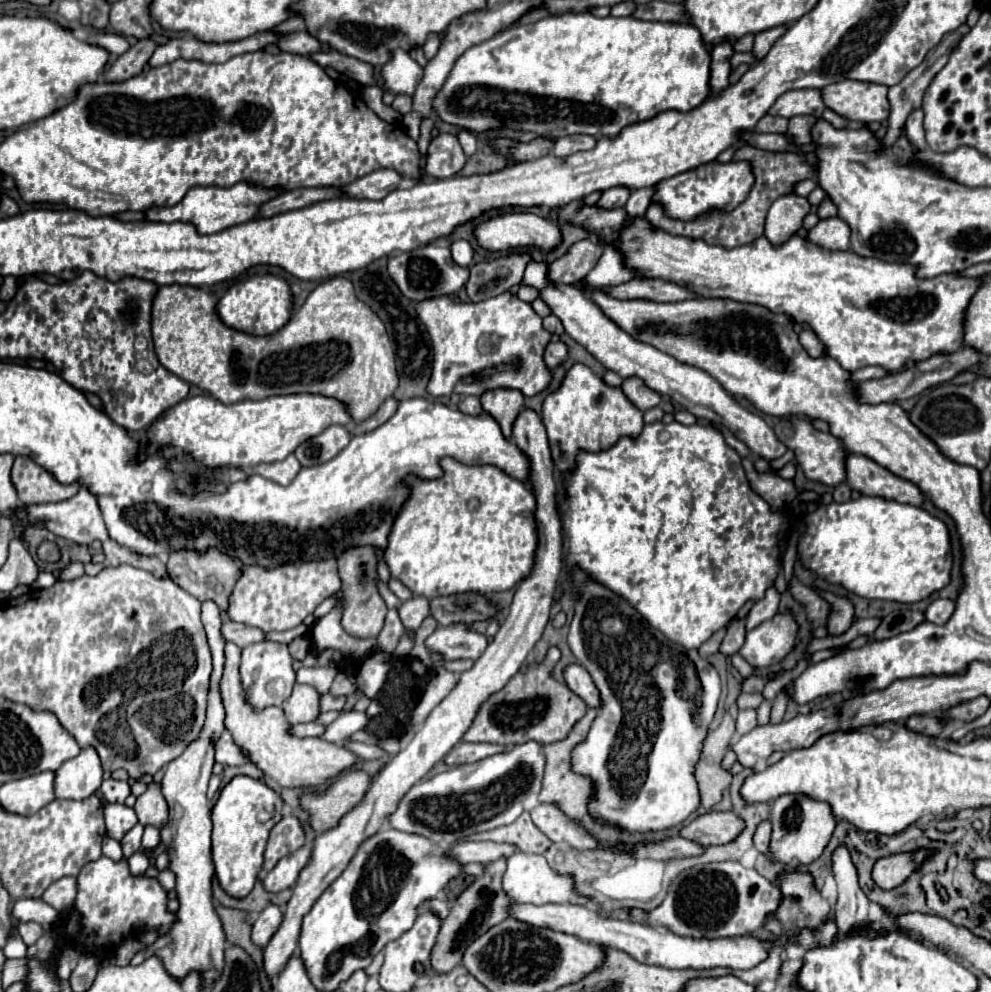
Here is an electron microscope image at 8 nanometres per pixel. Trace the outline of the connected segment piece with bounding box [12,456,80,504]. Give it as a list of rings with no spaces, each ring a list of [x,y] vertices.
[[[18,456],[12,466],[12,484],[22,504],[46,504],[72,498],[80,488],[78,484],[58,484],[50,472],[42,472],[28,456]]]

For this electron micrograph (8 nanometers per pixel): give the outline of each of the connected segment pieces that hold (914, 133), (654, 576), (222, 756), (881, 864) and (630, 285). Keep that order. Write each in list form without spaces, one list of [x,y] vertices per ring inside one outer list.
[[[914,110],[908,120],[906,120],[906,138],[910,144],[914,144],[916,148],[926,148],[926,140],[924,140],[924,128],[922,128],[922,120],[924,120],[924,112],[922,110]]]
[[[652,422],[652,424],[644,424],[644,430],[640,436],[630,438],[630,436],[622,436],[618,438],[616,444],[612,444],[606,450],[600,452],[578,452],[574,468],[566,470],[560,474],[560,496],[556,500],[558,504],[558,512],[562,518],[562,530],[566,534],[568,540],[568,570],[572,574],[572,570],[582,570],[586,572],[586,576],[598,584],[602,584],[604,588],[612,590],[614,594],[622,596],[630,606],[634,606],[644,620],[648,620],[648,624],[656,630],[660,630],[668,640],[680,644],[682,648],[698,648],[700,644],[704,644],[716,630],[720,630],[722,626],[726,626],[736,612],[748,602],[758,602],[764,598],[764,592],[774,586],[776,576],[782,568],[782,558],[786,552],[786,546],[780,548],[780,542],[788,542],[788,536],[791,528],[790,518],[783,510],[772,510],[770,504],[766,500],[762,500],[750,486],[746,472],[742,468],[742,458],[736,454],[736,450],[732,450],[726,442],[724,436],[710,428],[710,426],[700,426],[700,424],[692,424],[692,426],[684,426],[680,422]]]
[[[224,730],[212,744],[214,744],[214,760],[216,762],[220,762],[224,766],[240,766],[240,764],[248,762],[246,756],[242,756],[238,752],[238,746],[234,744],[230,732]]]
[[[918,850],[912,854],[894,854],[880,858],[874,864],[872,880],[884,890],[892,890],[900,886],[914,872],[914,868],[918,868],[918,864],[926,858],[926,854],[928,854],[926,850]]]
[[[632,278],[628,282],[616,284],[616,286],[604,286],[602,292],[606,292],[612,298],[618,300],[654,300],[654,302],[680,302],[694,298],[692,292],[686,292],[686,288],[678,284],[666,284],[664,280],[640,280]]]

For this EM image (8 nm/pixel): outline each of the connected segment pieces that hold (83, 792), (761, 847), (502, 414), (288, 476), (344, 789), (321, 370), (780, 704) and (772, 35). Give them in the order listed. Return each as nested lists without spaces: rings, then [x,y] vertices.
[[[88,746],[82,752],[64,762],[56,770],[56,798],[84,800],[92,796],[102,784],[102,766],[98,752]]]
[[[770,817],[767,820],[762,820],[762,822],[756,826],[756,832],[754,832],[752,842],[754,842],[754,848],[756,848],[758,852],[762,852],[762,854],[768,852],[768,842],[770,842],[771,833],[772,825]]]
[[[512,388],[488,390],[480,396],[480,402],[482,402],[484,412],[490,412],[490,416],[494,416],[494,420],[498,420],[502,434],[512,436],[512,424],[524,406],[522,392],[512,390]]]
[[[290,454],[288,458],[280,460],[280,462],[272,462],[272,464],[258,464],[254,466],[254,472],[268,478],[268,480],[274,480],[278,484],[290,484],[290,480],[294,480],[294,476],[298,474],[298,468],[302,468],[296,460],[294,454]]]
[[[352,768],[350,772],[342,772],[322,794],[304,792],[300,796],[300,806],[308,812],[310,828],[316,834],[322,834],[334,826],[338,826],[340,818],[346,816],[354,806],[358,806],[366,792],[370,790],[374,776],[366,770]]]
[[[334,276],[314,288],[302,308],[292,314],[286,326],[268,336],[252,336],[226,326],[216,314],[216,296],[200,288],[182,288],[172,284],[170,288],[160,288],[152,304],[152,336],[158,360],[182,380],[196,384],[204,392],[212,394],[224,404],[240,400],[262,400],[280,394],[322,394],[340,400],[350,418],[360,424],[368,420],[380,404],[390,398],[398,386],[396,358],[386,334],[382,320],[354,296],[350,280]]]
[[[786,688],[782,690],[773,701],[770,723],[777,724],[783,721],[789,698]]]
[[[786,26],[770,28],[770,30],[758,32],[758,34],[754,36],[754,48],[752,48],[752,54],[754,54],[754,58],[756,58],[758,62],[768,54],[768,50],[770,50],[772,44],[774,44],[774,40],[778,40],[778,36],[782,36],[782,32],[786,32]]]

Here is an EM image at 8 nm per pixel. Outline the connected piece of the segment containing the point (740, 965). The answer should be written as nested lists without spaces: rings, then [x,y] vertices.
[[[514,904],[510,910],[512,918],[518,918],[526,924],[534,924],[538,928],[550,928],[564,934],[574,934],[586,942],[594,942],[598,946],[618,948],[638,962],[656,964],[664,968],[694,968],[694,970],[710,970],[710,968],[732,968],[732,970],[750,970],[768,958],[768,952],[774,942],[760,940],[756,936],[744,938],[690,938],[678,934],[660,934],[654,928],[646,928],[646,924],[638,924],[632,920],[618,920],[614,916],[600,914],[594,906],[576,906],[576,904]]]

